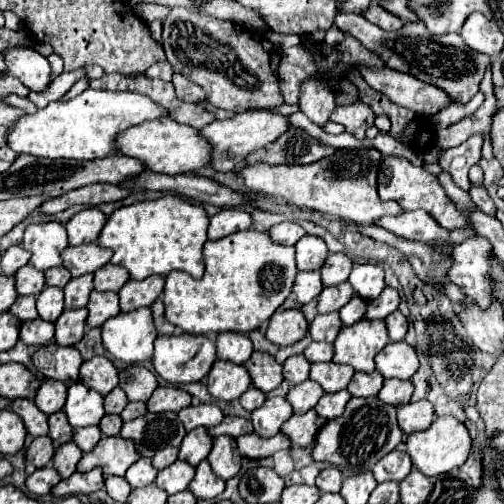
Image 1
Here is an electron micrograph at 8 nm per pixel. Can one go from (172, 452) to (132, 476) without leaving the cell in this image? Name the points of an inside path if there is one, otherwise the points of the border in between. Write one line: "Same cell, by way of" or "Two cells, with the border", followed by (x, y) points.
Two cells, with the border (151, 458), (152, 465), (159, 472)

